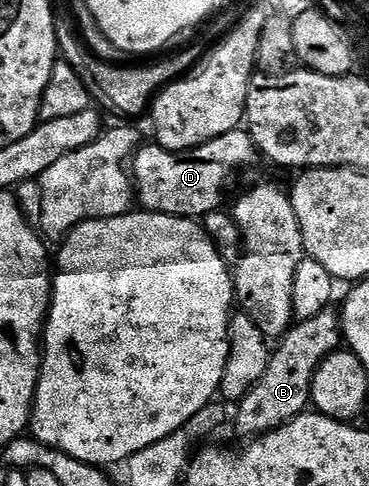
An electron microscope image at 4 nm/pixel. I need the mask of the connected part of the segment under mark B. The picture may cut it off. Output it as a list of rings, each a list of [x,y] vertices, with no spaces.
[[[332,308],[325,309],[306,321],[289,326],[285,336],[276,342],[270,352],[267,371],[263,379],[247,391],[243,400],[236,402],[237,429],[245,439],[262,437],[273,429],[285,425],[293,417],[310,408],[313,396],[313,376],[318,367],[333,353],[342,348],[341,318]]]

